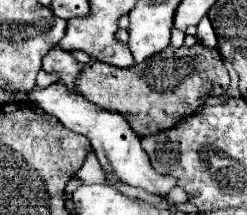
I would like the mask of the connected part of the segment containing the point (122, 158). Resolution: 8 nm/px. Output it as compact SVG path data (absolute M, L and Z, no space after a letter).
M52 83L44 89L36 85L28 91L28 95L30 95L30 101L38 109L58 117L66 129L88 137L92 143L92 149L94 149L94 153L96 153L96 157L98 157L98 161L106 173L114 171L114 175L120 181L134 185L134 187L142 187L142 189L154 193L154 195L160 195L160 197L164 197L176 185L174 177L162 177L152 169L150 159L140 145L140 137L132 131L132 127L128 125L128 121L120 113L108 111L108 109L102 109L102 107L90 103L88 99L70 91L62 83Z

